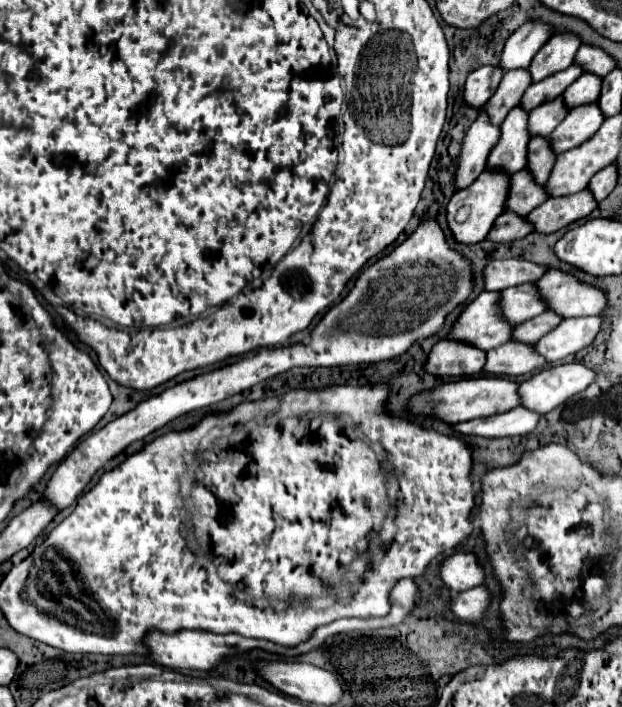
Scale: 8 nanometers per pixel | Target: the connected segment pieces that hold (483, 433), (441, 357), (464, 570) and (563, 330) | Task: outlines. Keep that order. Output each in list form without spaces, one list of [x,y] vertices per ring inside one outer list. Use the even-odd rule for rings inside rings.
[[[514,407],[512,411],[504,411],[500,415],[456,423],[452,425],[452,429],[456,435],[476,435],[476,437],[496,439],[496,437],[526,435],[536,427],[538,419],[540,415],[536,415],[534,411],[528,411],[524,407]]]
[[[438,341],[424,363],[424,371],[434,377],[474,375],[482,371],[484,359],[486,353],[476,347],[452,341]]]
[[[454,553],[446,557],[438,567],[438,575],[452,591],[472,589],[484,581],[484,571],[476,563],[476,557],[470,553]]]
[[[580,317],[580,319],[564,319],[558,327],[548,331],[540,341],[534,343],[538,355],[542,355],[548,363],[560,361],[584,347],[588,347],[596,333],[600,331],[600,317]]]

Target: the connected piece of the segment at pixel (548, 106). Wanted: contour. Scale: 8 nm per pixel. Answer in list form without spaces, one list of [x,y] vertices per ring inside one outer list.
[[[562,97],[542,103],[540,107],[528,113],[528,133],[530,137],[548,137],[558,123],[568,115],[568,109],[562,107]]]

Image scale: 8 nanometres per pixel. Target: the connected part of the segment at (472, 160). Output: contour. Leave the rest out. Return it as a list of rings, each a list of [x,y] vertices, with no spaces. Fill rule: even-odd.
[[[478,115],[478,119],[472,123],[472,127],[466,131],[462,149],[458,155],[458,167],[454,173],[454,187],[456,191],[470,187],[474,179],[484,171],[488,151],[496,145],[496,139],[500,137],[500,127],[494,127],[488,123],[488,115]]]

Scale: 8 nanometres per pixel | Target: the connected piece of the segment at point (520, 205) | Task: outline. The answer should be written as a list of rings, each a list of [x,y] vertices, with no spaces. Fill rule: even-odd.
[[[522,169],[510,177],[510,187],[508,187],[508,199],[506,199],[506,209],[526,217],[532,209],[536,209],[540,203],[548,199],[546,191],[542,185],[532,183],[532,175],[528,175],[528,169]]]

